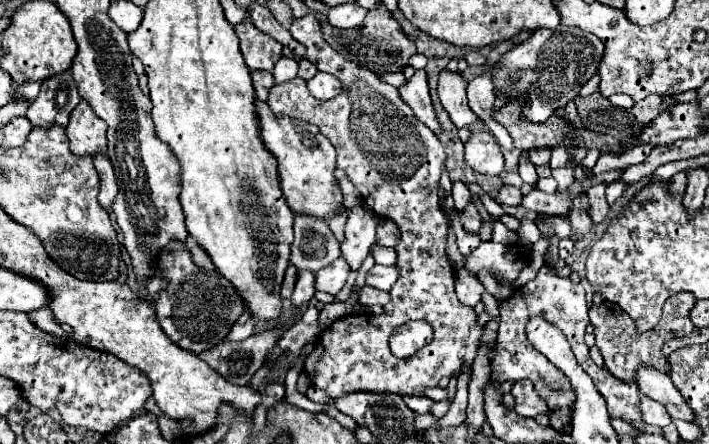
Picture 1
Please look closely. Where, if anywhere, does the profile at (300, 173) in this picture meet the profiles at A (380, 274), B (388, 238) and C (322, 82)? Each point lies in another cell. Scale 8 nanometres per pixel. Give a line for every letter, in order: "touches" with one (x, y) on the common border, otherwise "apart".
A: apart
B: apart
C: apart

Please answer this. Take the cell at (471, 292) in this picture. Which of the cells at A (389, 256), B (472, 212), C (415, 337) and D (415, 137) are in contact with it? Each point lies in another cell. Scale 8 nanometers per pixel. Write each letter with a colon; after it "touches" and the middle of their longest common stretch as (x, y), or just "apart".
A: apart
B: apart
C: apart
D: touches (456, 293)

